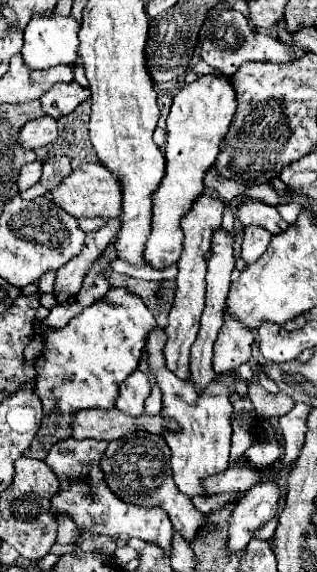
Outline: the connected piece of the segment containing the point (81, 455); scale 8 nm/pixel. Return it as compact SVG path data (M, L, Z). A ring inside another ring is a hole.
M69 437L60 440L52 446L48 457L44 459L46 465L58 475L60 479L60 491L52 497L52 507L56 509L56 517L68 515L78 527L90 533L116 537L126 533L128 537L138 537L144 541L158 543L166 553L170 553L170 539L172 539L172 523L160 507L140 507L140 505L128 505L122 499L118 499L112 489L104 481L104 473L100 467L102 455L106 451L106 441L84 439L77 441Z

